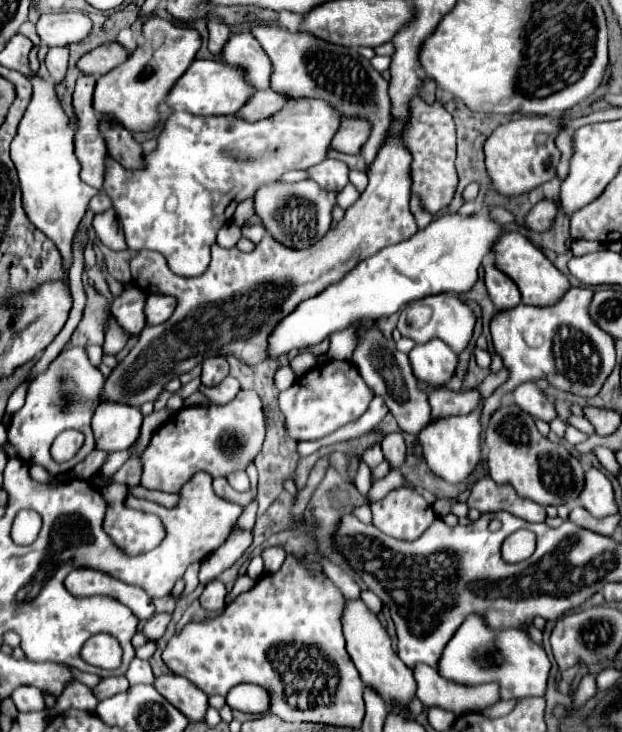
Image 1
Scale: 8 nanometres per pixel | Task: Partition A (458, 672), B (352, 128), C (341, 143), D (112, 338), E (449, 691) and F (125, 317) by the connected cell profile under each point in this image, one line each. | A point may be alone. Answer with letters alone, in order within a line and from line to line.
A
B C
D
E
F

